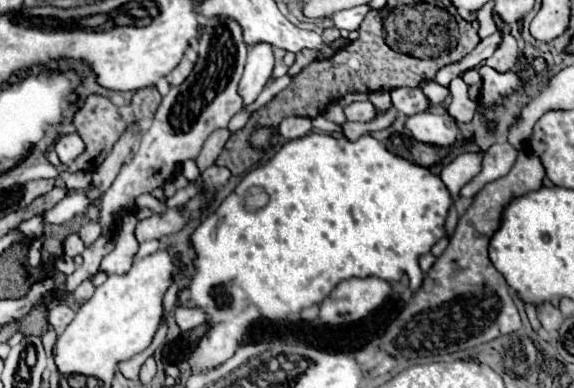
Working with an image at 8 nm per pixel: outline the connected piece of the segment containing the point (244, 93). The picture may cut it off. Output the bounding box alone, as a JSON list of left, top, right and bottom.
[239,43,275,105]

